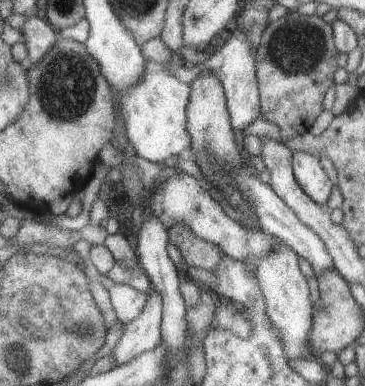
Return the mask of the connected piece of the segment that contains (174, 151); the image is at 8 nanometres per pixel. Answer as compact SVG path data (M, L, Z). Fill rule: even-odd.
M146 64L147 74L143 76L143 80L123 96L123 113L130 146L135 148L136 156L149 162L163 163L167 158L178 156L183 150L191 148L187 120L192 89L190 84L179 81L163 64Z

